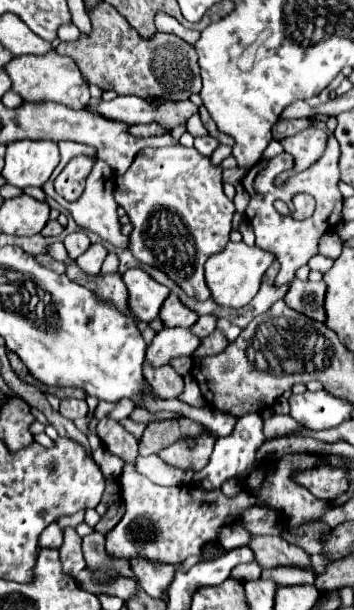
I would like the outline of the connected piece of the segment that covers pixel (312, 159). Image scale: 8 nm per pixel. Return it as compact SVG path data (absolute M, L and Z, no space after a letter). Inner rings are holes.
M310 126L302 132L298 132L296 136L290 136L286 140L282 140L282 146L288 154L294 156L294 168L290 172L284 172L276 178L276 186L284 184L292 172L302 172L306 168L310 168L323 154L326 144L328 144L328 138L330 134L322 128L316 128L316 126Z

